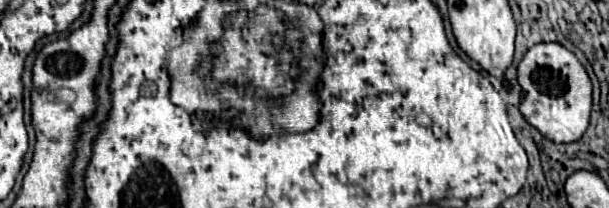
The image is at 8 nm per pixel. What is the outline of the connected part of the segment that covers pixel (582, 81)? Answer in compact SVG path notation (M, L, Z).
M559 43L533 45L517 67L517 81L523 91L519 111L543 137L555 143L571 143L585 133L591 113L591 81L571 51Z

